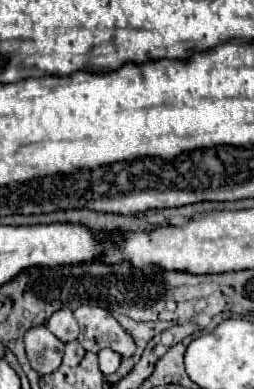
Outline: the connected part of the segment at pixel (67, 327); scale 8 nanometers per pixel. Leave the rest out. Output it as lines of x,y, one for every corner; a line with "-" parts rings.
70,309
56,311
56,313
46,321
46,327
48,327
62,343
76,341
76,337
78,337
78,321
74,319
74,313
72,313

